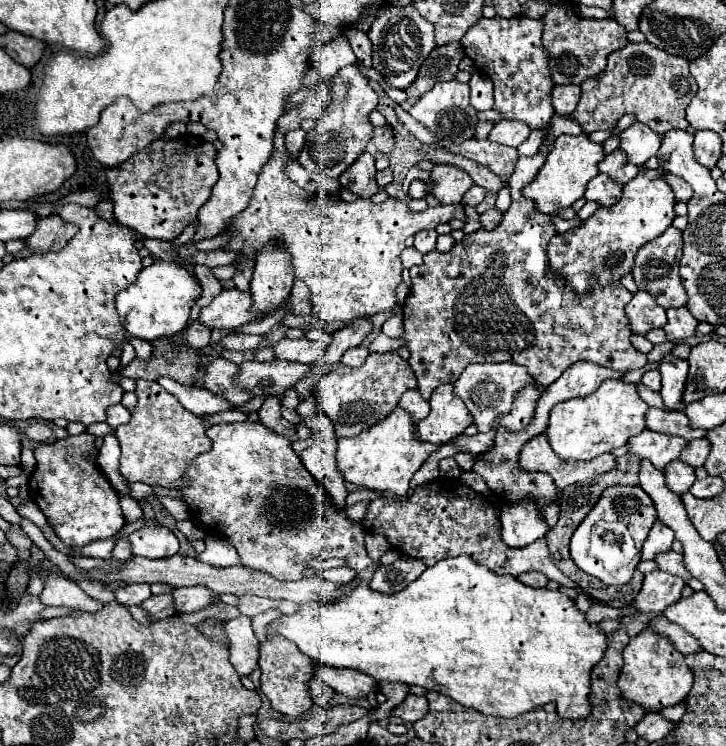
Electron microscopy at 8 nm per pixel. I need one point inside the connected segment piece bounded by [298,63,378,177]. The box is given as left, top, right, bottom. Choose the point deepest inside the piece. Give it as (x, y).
(341, 134)

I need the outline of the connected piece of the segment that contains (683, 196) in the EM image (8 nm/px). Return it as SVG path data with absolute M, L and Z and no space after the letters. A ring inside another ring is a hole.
M664 171L662 177L666 177L666 183L672 187L674 195L676 195L680 201L688 201L688 199L692 197L692 189L690 189L690 185L686 185L680 177L676 177L676 175L668 173L668 171Z

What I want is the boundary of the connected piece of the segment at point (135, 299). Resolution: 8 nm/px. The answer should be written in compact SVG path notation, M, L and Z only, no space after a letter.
M154 261L150 267L142 269L142 273L138 275L138 279L132 285L128 285L126 289L122 289L116 295L116 311L122 317L122 327L126 331L126 337L138 337L144 341L154 341L160 337L176 335L178 331L182 331L186 327L190 309L196 303L196 299L200 297L200 293L202 293L200 283L184 267L180 267L178 263L170 263L170 261Z

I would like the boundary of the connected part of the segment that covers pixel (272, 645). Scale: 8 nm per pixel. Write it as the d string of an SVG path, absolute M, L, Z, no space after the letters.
M284 637L266 639L260 645L260 669L262 669L260 689L268 697L272 709L284 715L298 717L312 707L308 683L314 677L314 661L310 661L310 657L300 653L292 641L286 641Z

